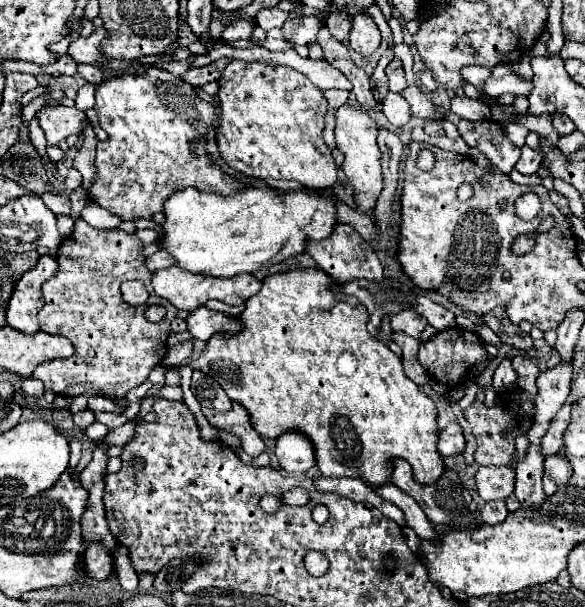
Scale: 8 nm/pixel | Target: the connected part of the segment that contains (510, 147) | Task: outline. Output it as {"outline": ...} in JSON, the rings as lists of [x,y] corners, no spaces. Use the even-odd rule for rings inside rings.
{"outline":[[[447,112],[447,116],[459,130],[459,134],[465,138],[465,142],[483,152],[491,164],[499,166],[503,172],[511,172],[515,162],[519,160],[519,148],[515,144],[511,144],[503,130],[493,122],[493,120],[479,120],[479,122],[471,122],[465,118],[459,118],[453,112]]]}

